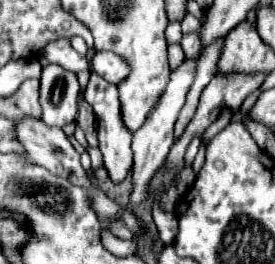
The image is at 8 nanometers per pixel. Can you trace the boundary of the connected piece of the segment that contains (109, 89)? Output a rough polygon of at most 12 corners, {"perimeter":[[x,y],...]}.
{"perimeter":[[97,74],[85,102],[97,116],[99,150],[111,182],[127,178],[131,134],[119,116],[117,86]]}

